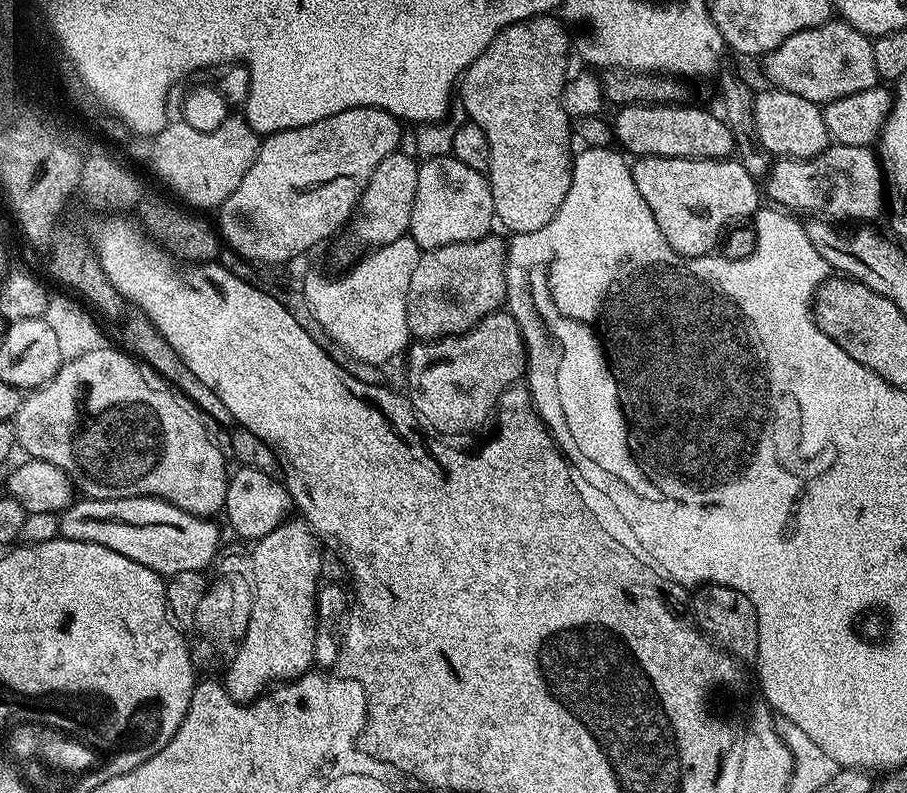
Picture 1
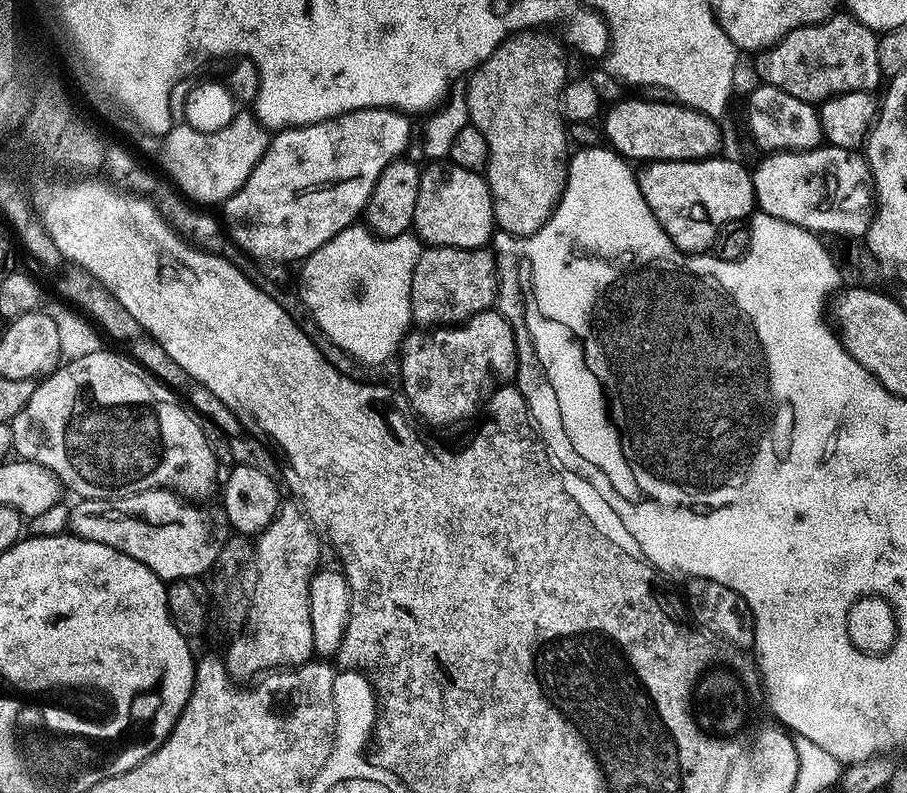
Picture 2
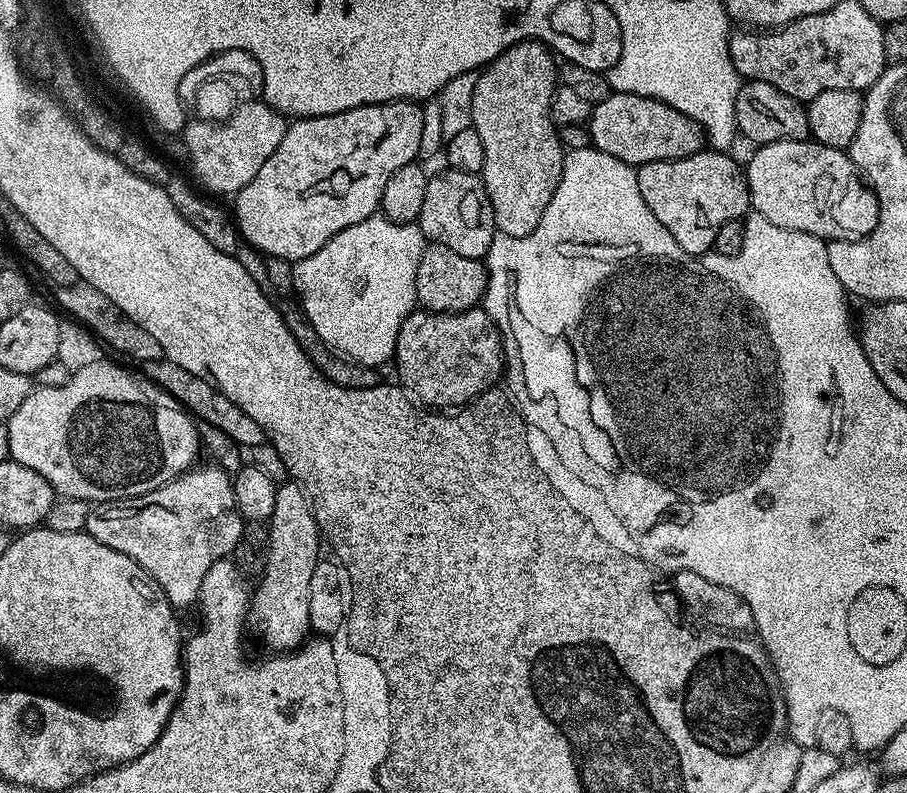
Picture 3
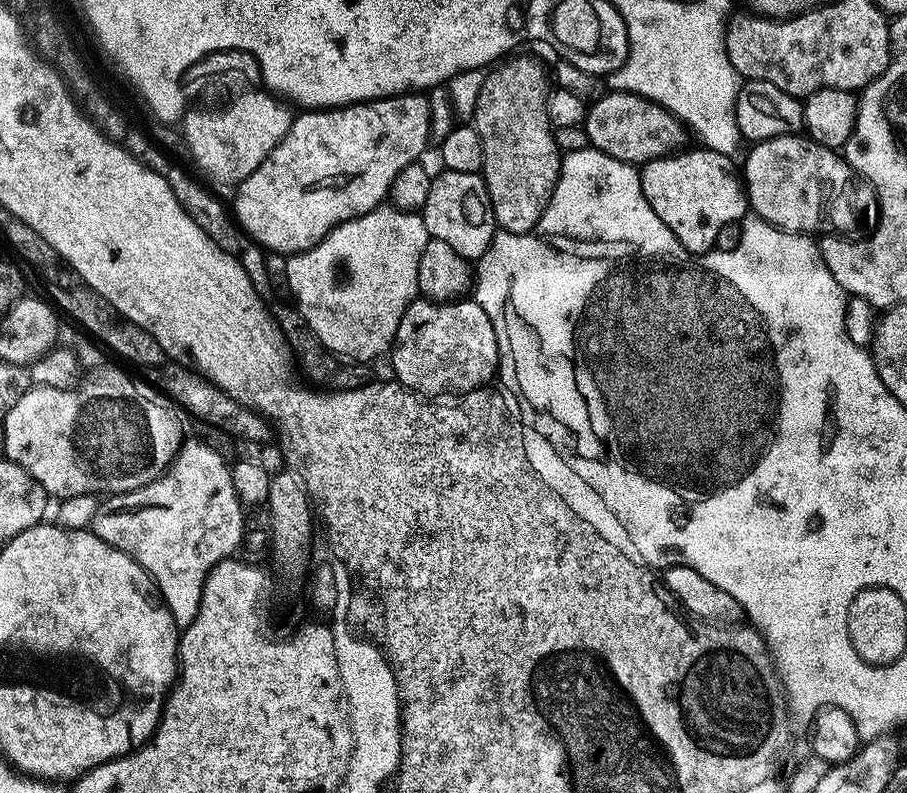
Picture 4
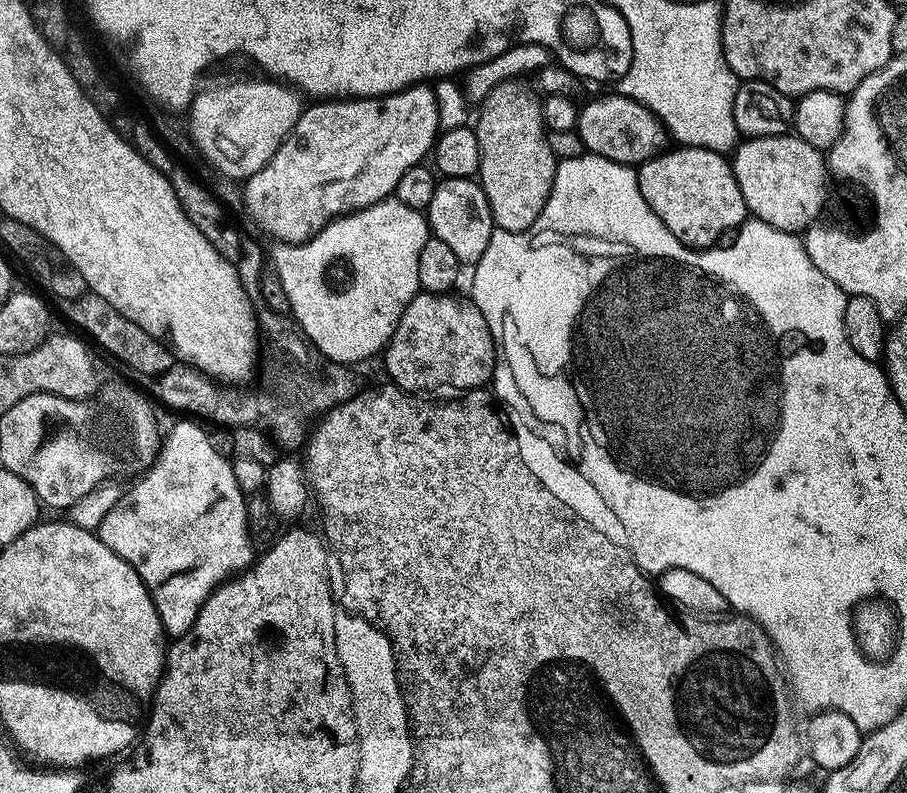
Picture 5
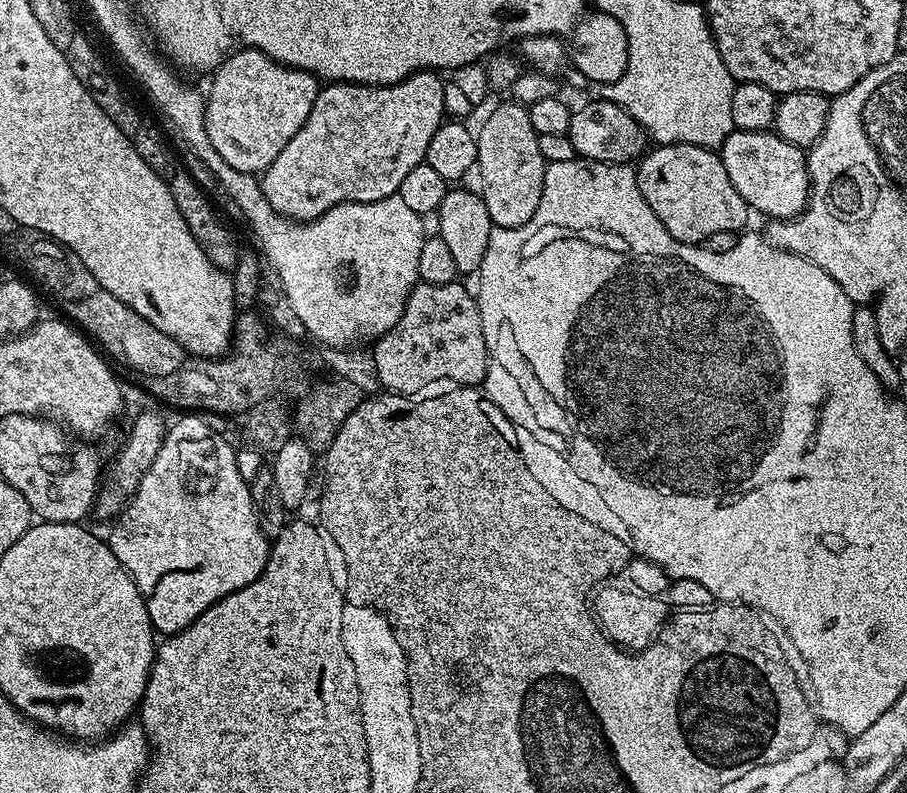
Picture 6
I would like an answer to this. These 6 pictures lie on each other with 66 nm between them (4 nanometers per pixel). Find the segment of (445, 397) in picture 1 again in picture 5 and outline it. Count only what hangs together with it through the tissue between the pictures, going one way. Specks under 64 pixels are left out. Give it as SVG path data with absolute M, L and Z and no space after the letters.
M419 291L406 306L406 314L398 322L387 348L382 353L384 368L395 387L408 394L422 394L429 384L441 383L442 380L452 384L478 384L485 377L496 374L498 349L492 332L488 329L482 310L467 295L445 294L443 292Z

